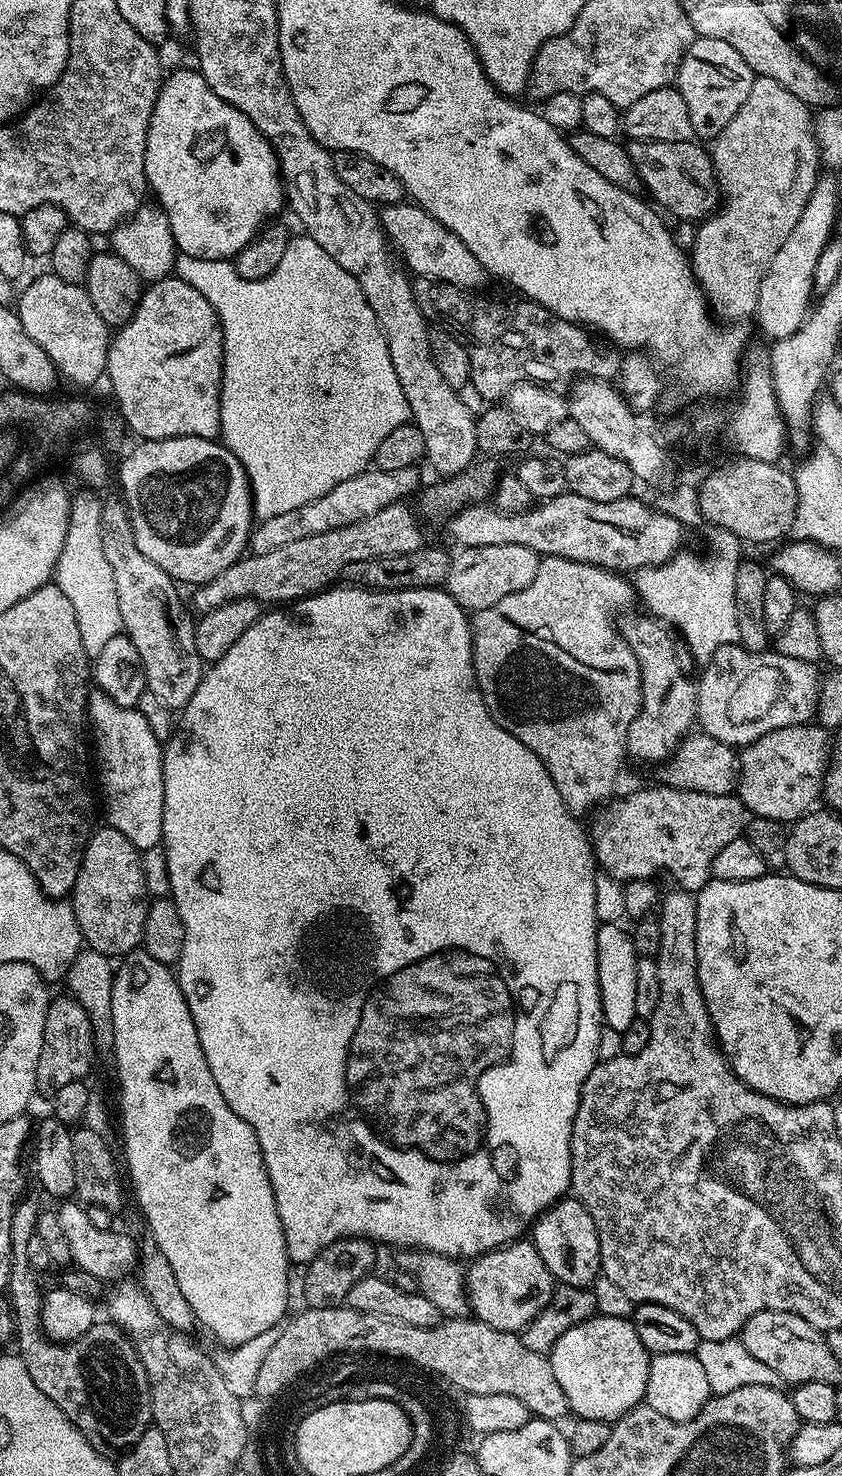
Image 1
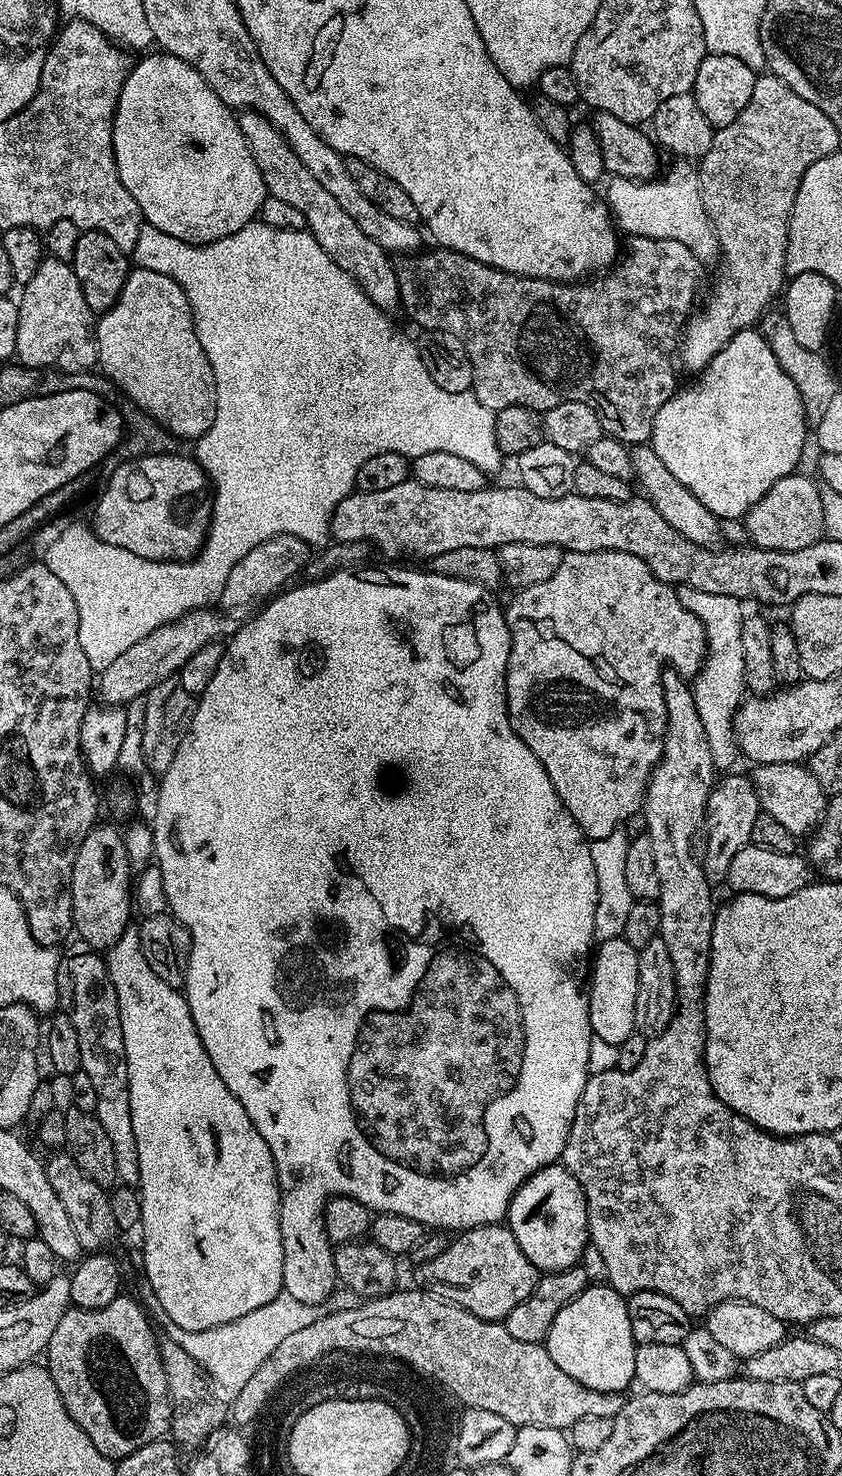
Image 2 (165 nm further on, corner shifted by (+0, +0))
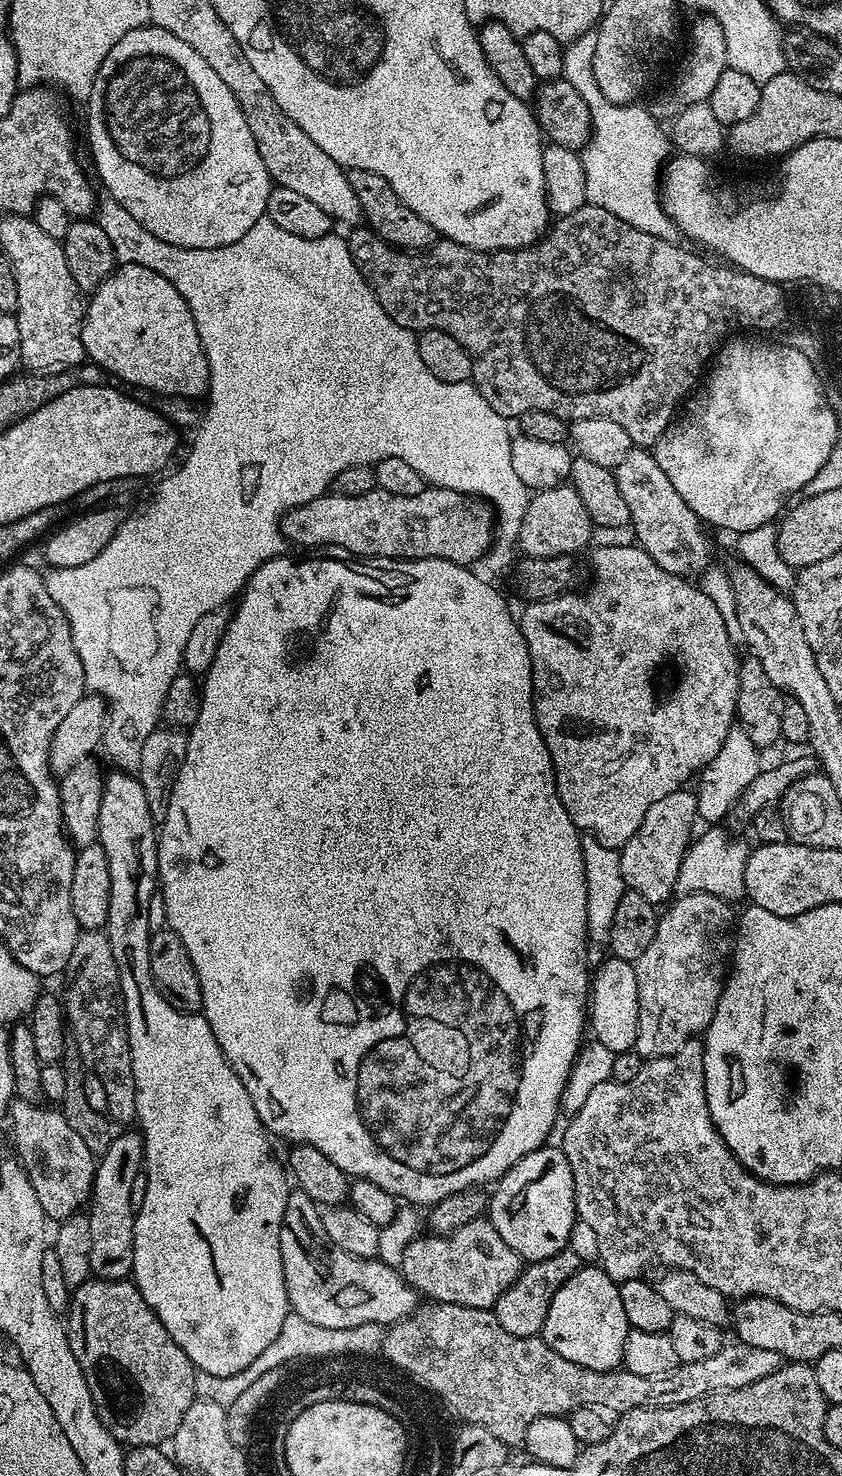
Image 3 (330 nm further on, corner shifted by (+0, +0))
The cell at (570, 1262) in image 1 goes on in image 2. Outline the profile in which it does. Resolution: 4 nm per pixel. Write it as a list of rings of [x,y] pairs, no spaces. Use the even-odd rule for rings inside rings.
[[[557,1162],[538,1170],[512,1196],[506,1217],[506,1227],[518,1238],[518,1246],[522,1246],[522,1254],[530,1258],[530,1262],[541,1273],[566,1270],[570,1266],[580,1264],[584,1249],[589,1247],[588,1239],[588,1211],[586,1210],[586,1194],[574,1178],[569,1168]]]

